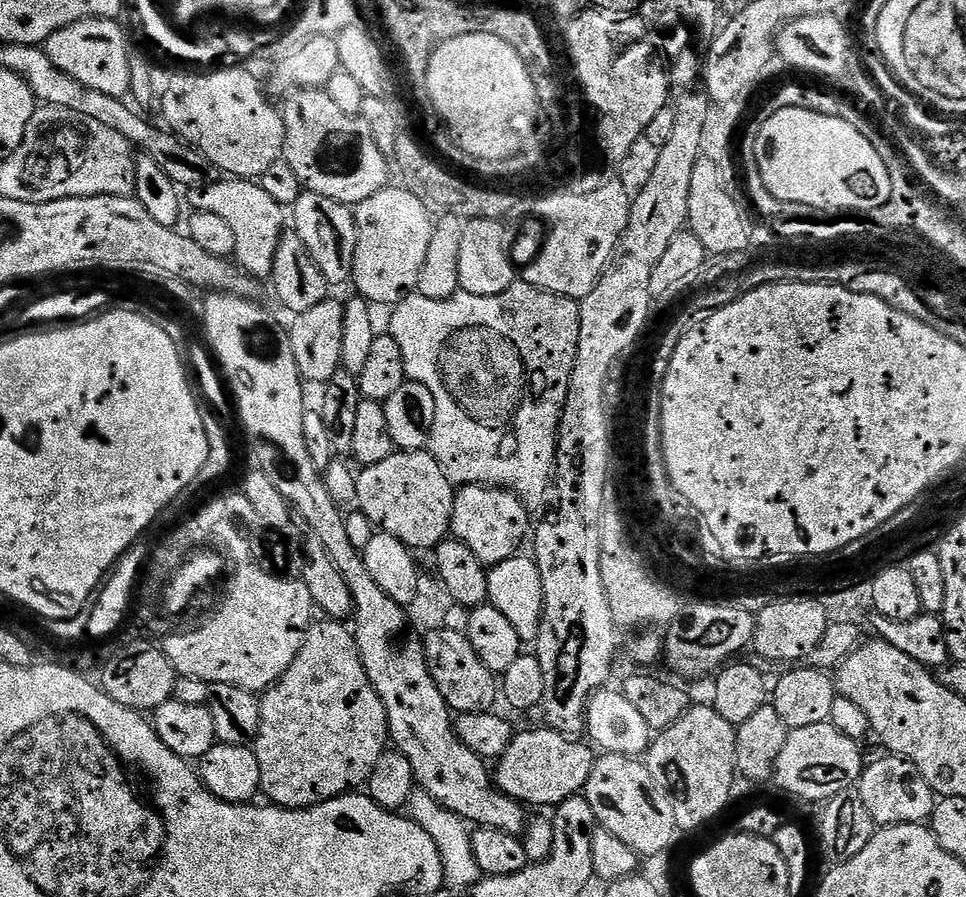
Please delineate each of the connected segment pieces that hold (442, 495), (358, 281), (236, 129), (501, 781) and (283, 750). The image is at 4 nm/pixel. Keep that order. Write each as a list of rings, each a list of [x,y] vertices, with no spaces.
[[[393,451],[392,456],[385,458],[383,462],[361,467],[356,482],[356,508],[362,514],[366,514],[366,518],[370,518],[373,529],[386,534],[394,534],[394,538],[398,538],[407,548],[413,550],[419,550],[419,548],[435,549],[436,545],[441,544],[449,535],[456,492],[454,485],[446,478],[442,466],[438,466],[438,462],[432,456],[431,451]]]
[[[389,186],[378,194],[355,205],[356,253],[352,263],[352,280],[355,290],[369,305],[384,303],[395,306],[415,289],[426,250],[434,217],[432,213],[403,186]]]
[[[237,66],[234,68],[221,68],[219,70],[208,70],[201,74],[196,70],[184,70],[176,76],[168,84],[168,89],[164,92],[164,120],[163,123],[180,139],[185,140],[194,148],[200,149],[200,153],[211,162],[221,173],[227,174],[232,178],[259,178],[263,172],[270,170],[270,166],[274,166],[276,160],[281,159],[284,150],[284,118],[279,107],[268,101],[266,93],[260,89],[260,80],[252,72],[247,72],[247,67]]]
[[[536,726],[533,732],[517,731],[513,735],[510,746],[500,759],[494,764],[494,783],[497,788],[505,792],[510,798],[514,798],[522,806],[528,804],[549,804],[555,806],[568,800],[571,796],[583,793],[586,782],[590,778],[590,770],[596,764],[596,756],[593,749],[587,743],[579,744],[579,739],[571,736],[563,736],[561,732],[555,732],[554,729],[547,726]]]
[[[324,618],[321,621],[321,624],[320,621],[313,623],[312,627],[308,629],[306,638],[302,642],[302,650],[298,650],[298,658],[294,658],[294,662],[290,662],[286,674],[282,674],[282,678],[278,683],[272,685],[267,692],[260,696],[262,722],[254,741],[256,757],[258,758],[258,770],[262,770],[260,792],[263,795],[268,795],[272,799],[269,801],[277,808],[286,808],[289,810],[314,808],[317,804],[321,804],[327,800],[333,800],[339,796],[351,793],[353,790],[363,789],[371,778],[371,771],[374,770],[374,766],[378,764],[380,756],[385,753],[390,744],[388,719],[386,718],[384,703],[378,698],[378,694],[366,674],[364,663],[360,657],[360,651],[356,645],[356,637],[353,629],[339,619]]]

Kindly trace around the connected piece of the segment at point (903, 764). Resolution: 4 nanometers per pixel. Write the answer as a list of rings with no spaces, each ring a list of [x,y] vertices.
[[[884,754],[881,760],[876,760],[865,767],[863,774],[858,781],[858,791],[862,802],[866,805],[866,810],[870,810],[870,818],[874,818],[877,826],[887,826],[890,824],[922,824],[931,817],[936,809],[937,795],[932,787],[918,774],[918,770],[909,760],[903,760],[900,756]]]

